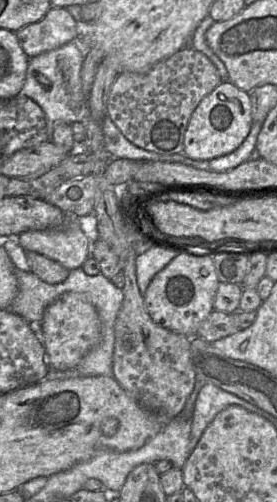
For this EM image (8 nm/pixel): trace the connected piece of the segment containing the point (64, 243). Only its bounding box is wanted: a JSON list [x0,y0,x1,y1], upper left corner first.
[18,215,93,270]

